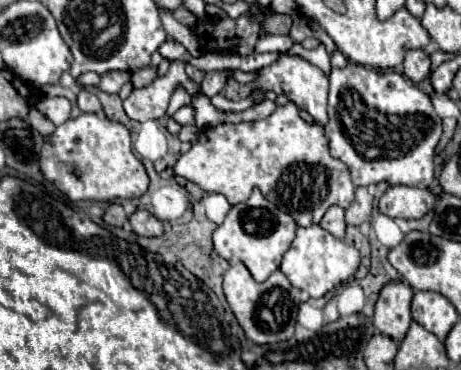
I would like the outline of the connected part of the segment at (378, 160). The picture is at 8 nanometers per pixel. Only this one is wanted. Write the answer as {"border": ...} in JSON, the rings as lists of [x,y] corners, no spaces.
{"border":[[[347,62],[345,68],[331,68],[331,74],[329,74],[329,122],[325,124],[325,136],[331,146],[331,156],[339,158],[341,162],[345,162],[349,166],[351,180],[355,186],[369,186],[369,184],[377,184],[383,180],[387,180],[389,184],[407,184],[407,186],[421,186],[421,188],[427,188],[433,184],[433,152],[441,138],[441,118],[435,114],[431,98],[427,94],[423,94],[409,78],[405,78],[403,74],[397,74],[395,70],[381,72],[377,68],[365,68],[365,66],[353,64],[353,62]]]}

